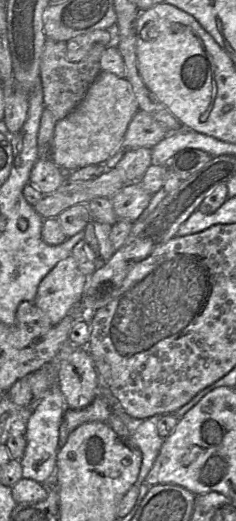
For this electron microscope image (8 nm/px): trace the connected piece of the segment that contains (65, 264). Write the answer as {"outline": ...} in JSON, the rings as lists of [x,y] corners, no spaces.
{"outline":[[[72,255],[59,261],[41,280],[34,299],[35,305],[49,318],[52,324],[59,323],[73,307],[78,306],[89,276],[84,275]]]}

